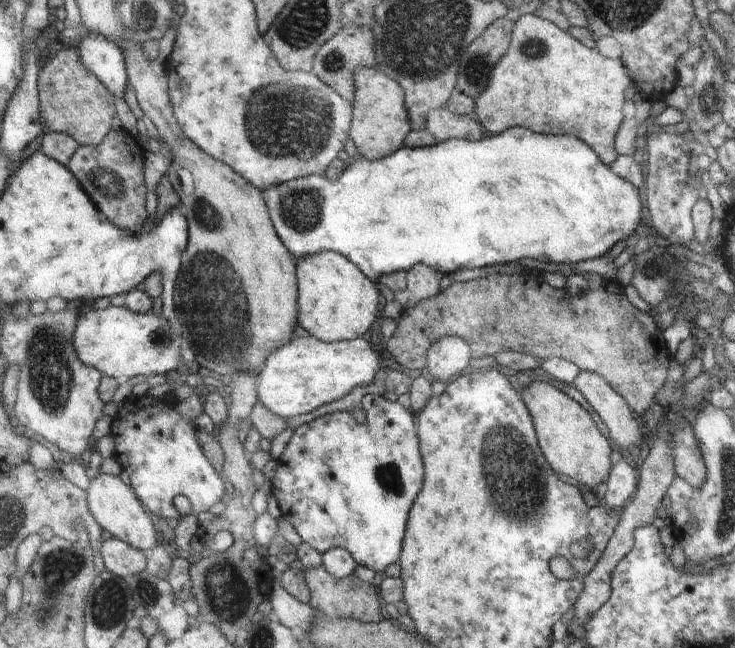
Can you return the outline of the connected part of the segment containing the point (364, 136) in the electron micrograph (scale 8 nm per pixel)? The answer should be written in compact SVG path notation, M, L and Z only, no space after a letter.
M376 68L358 70L358 98L354 98L354 118L350 139L357 153L369 160L379 160L404 146L413 129L405 108L405 91L392 78L380 74Z

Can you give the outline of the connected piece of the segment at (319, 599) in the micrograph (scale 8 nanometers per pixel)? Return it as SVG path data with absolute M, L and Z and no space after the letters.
M322 565L319 568L304 572L305 582L311 592L308 604L314 612L321 613L322 616L329 616L329 618L351 618L364 623L378 623L378 620L383 620L380 598L378 598L378 592L374 586L358 580L354 574L342 579L335 579Z

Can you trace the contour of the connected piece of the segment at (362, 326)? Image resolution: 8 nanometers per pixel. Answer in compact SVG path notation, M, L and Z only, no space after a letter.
M325 251L300 258L297 263L300 300L298 326L324 343L350 341L364 336L378 316L380 292L372 280L344 255Z

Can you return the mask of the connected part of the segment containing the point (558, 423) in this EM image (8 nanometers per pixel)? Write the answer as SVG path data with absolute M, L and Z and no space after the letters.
M538 376L530 387L524 388L522 399L526 406L530 406L534 426L538 426L538 442L542 442L542 450L546 450L546 462L550 462L550 466L554 466L558 474L568 476L568 479L584 488L606 483L612 468L612 448L592 422L590 414L564 392L550 386L548 379L541 382Z

